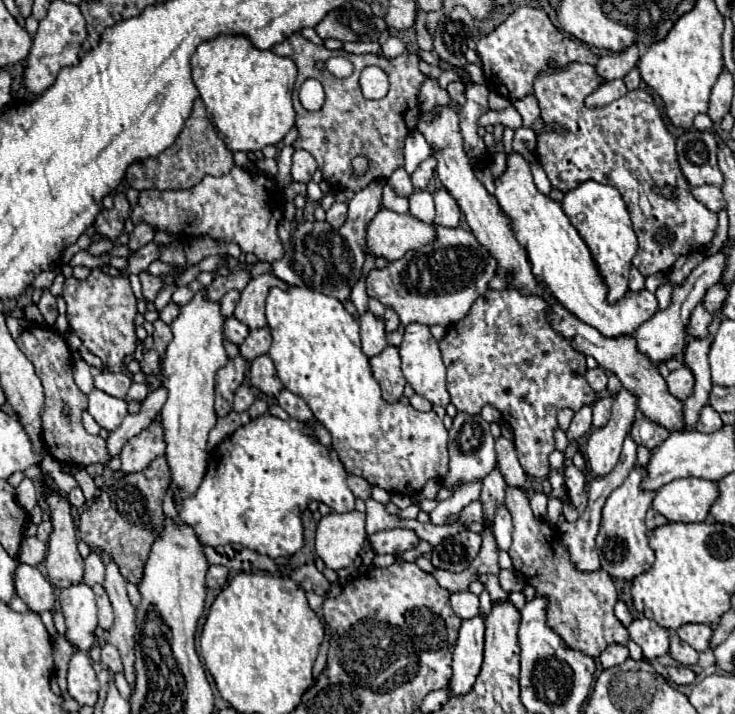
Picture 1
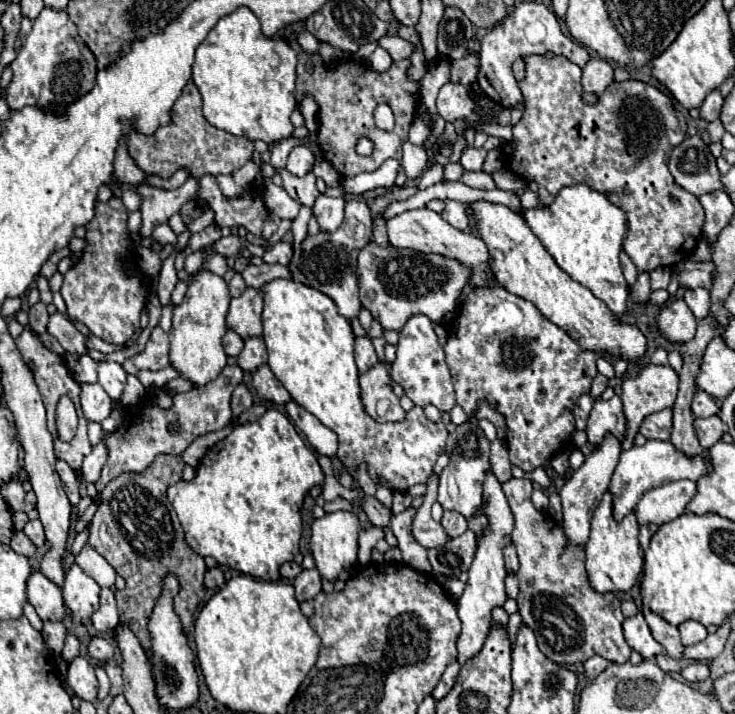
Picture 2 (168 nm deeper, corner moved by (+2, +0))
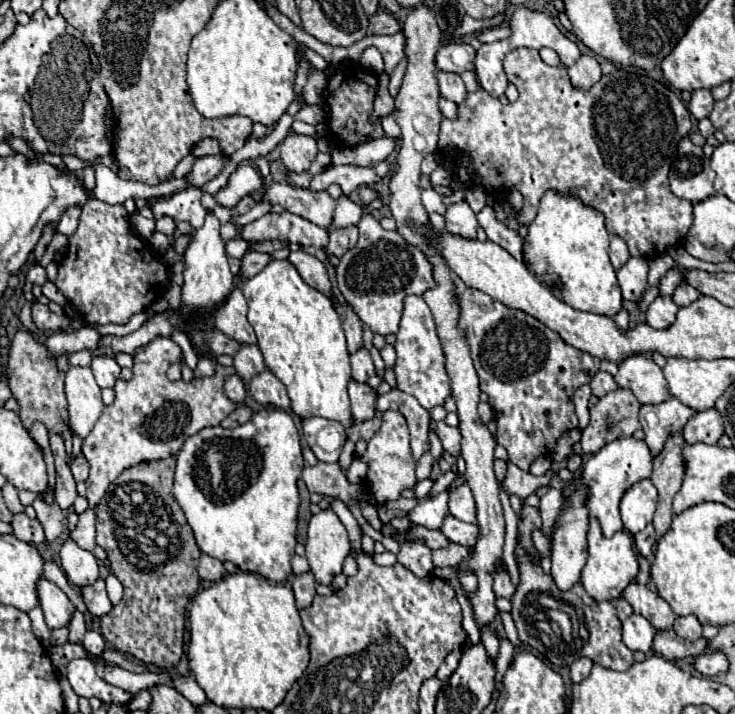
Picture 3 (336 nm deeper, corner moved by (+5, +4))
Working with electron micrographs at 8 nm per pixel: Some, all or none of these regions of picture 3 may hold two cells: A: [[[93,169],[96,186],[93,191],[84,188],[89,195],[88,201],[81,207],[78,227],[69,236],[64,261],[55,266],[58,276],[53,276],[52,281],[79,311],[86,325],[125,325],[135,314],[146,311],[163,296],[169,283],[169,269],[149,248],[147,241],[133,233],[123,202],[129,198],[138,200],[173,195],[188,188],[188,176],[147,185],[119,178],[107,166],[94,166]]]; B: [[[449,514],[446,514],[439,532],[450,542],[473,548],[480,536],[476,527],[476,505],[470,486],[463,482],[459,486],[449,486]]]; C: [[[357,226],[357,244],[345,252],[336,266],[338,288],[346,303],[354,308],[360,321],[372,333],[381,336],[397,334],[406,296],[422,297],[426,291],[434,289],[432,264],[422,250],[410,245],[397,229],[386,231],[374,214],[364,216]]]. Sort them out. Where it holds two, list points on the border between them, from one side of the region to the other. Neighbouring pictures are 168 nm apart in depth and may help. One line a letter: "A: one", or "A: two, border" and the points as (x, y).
A: two, border (89, 196), (93, 195), (111, 204), (122, 204)
B: two, border (449, 513), (461, 521), (474, 524)
C: one

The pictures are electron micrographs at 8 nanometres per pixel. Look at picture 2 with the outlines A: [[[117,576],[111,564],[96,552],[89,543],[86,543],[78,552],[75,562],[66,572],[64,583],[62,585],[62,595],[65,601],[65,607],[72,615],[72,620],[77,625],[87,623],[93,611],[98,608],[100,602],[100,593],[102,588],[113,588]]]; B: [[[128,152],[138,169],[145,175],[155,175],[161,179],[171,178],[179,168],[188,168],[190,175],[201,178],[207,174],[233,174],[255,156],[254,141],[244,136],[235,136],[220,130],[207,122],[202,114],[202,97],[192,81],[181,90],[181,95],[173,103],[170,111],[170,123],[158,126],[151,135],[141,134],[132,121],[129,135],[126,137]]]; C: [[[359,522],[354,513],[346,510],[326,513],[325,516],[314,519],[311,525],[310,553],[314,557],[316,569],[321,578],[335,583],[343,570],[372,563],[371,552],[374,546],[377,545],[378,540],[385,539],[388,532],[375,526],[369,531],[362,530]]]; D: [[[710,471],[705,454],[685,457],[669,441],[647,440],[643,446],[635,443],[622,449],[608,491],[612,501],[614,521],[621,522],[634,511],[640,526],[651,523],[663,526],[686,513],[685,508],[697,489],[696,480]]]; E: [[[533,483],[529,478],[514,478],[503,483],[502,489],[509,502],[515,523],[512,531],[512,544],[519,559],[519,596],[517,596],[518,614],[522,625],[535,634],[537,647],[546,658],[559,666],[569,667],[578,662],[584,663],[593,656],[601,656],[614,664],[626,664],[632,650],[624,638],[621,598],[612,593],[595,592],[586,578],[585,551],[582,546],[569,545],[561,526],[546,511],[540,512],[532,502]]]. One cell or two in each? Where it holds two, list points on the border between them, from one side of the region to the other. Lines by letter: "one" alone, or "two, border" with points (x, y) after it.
A: two, border (76, 561), (89, 575), (102, 587)
B: one
C: two, border (361, 529), (356, 539), (357, 564)
D: two, border (695, 481), (688, 478), (677, 479), (648, 489), (638, 499), (633, 507), (634, 510)
E: one

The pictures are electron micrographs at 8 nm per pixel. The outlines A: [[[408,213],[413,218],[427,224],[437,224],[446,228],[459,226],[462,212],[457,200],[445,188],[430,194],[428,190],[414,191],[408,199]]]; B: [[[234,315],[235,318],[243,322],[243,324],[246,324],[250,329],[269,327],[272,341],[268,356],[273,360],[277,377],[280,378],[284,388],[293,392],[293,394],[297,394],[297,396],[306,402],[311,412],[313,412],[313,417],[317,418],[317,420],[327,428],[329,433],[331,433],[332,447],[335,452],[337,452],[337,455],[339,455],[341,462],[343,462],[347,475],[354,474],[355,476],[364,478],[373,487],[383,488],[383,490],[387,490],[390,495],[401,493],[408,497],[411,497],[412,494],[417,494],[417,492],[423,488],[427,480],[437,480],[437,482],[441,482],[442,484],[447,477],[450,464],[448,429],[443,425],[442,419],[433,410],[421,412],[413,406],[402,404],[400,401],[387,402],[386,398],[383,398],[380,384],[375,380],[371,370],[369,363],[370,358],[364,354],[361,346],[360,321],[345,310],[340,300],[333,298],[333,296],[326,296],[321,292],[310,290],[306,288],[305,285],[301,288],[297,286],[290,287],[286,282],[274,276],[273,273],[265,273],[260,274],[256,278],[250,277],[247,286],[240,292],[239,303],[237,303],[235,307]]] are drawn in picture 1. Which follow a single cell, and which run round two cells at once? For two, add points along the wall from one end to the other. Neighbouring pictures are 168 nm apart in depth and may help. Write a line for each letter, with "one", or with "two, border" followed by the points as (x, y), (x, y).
A: two, border (432, 194), (431, 197), (435, 209), (433, 223)
B: two, border (289, 288), (284, 290), (274, 286), (268, 292), (265, 298), (265, 316), (268, 326)

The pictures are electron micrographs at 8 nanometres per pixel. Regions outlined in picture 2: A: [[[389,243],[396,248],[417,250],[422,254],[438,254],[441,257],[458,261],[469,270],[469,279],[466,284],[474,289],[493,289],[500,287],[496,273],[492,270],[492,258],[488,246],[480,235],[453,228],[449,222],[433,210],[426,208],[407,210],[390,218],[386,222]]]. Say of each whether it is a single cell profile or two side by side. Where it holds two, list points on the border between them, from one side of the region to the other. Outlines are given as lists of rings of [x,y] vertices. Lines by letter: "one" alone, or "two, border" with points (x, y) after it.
A: one

